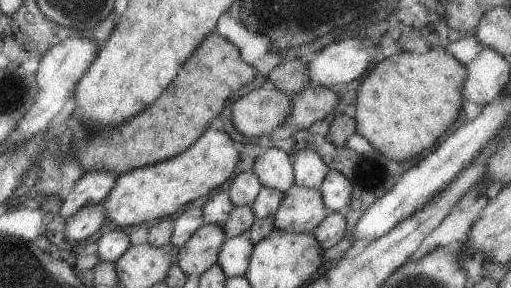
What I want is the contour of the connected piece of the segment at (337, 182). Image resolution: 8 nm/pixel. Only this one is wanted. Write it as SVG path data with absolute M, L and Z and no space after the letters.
M329 170L317 190L329 213L341 211L350 203L350 182L339 171Z

